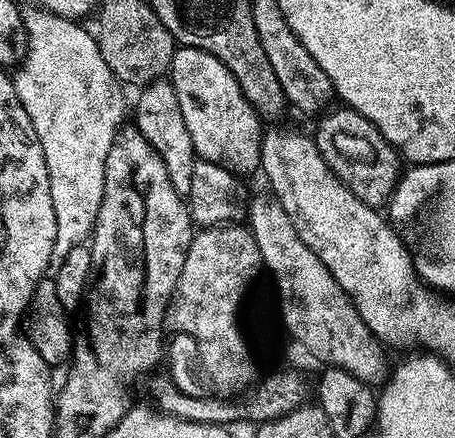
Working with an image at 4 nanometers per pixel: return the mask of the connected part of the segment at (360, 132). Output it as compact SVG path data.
M349 107L341 108L331 108L321 114L322 122L319 123L318 130L313 130L312 133L314 143L318 146L318 154L349 187L352 195L356 195L356 199L371 207L385 206L398 183L400 154L393 145L386 142L384 135L380 135L380 131L371 121L364 119L364 115Z

